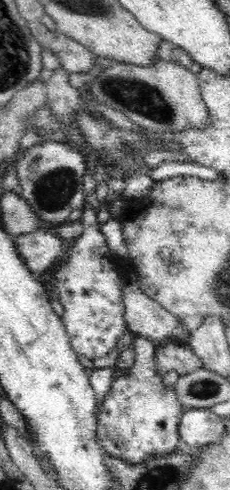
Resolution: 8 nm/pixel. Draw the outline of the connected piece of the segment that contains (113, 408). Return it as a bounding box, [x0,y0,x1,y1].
[96,338,185,465]

